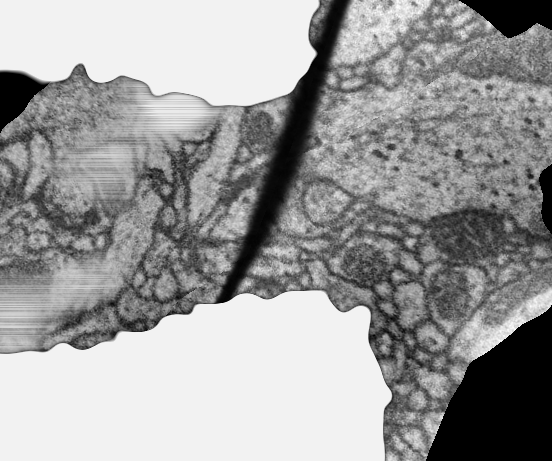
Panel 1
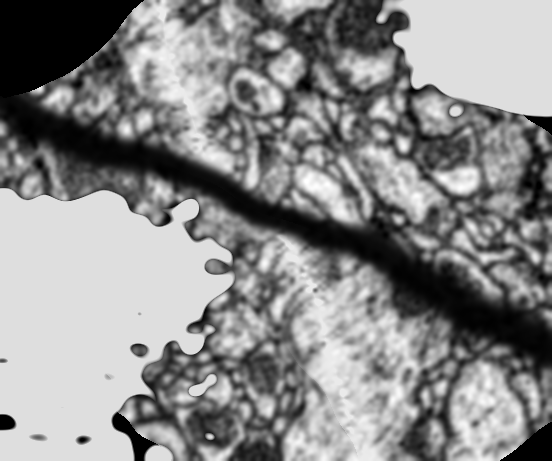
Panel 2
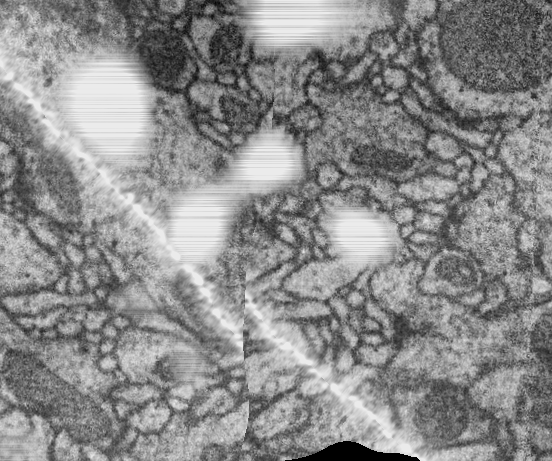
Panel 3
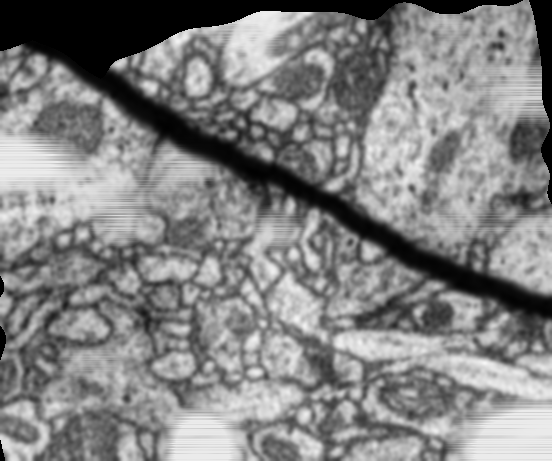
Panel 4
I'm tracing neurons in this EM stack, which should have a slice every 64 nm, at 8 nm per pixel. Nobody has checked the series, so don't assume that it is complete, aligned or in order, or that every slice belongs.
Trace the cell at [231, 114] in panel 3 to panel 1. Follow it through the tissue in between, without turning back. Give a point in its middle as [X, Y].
[367, 256]

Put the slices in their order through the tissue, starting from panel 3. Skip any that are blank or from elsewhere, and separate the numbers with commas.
3, 2, 1, 4

